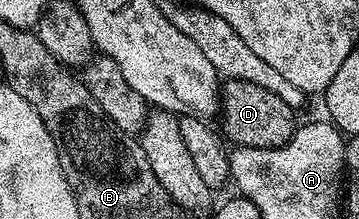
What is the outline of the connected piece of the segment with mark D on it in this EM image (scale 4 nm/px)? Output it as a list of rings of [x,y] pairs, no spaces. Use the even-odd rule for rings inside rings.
[[[224,80],[222,84],[222,117],[227,139],[242,147],[278,148],[290,143],[298,127],[297,113],[278,94],[254,86],[254,82]],[[228,131],[228,132],[227,132]],[[232,140],[233,141],[232,141]]]

